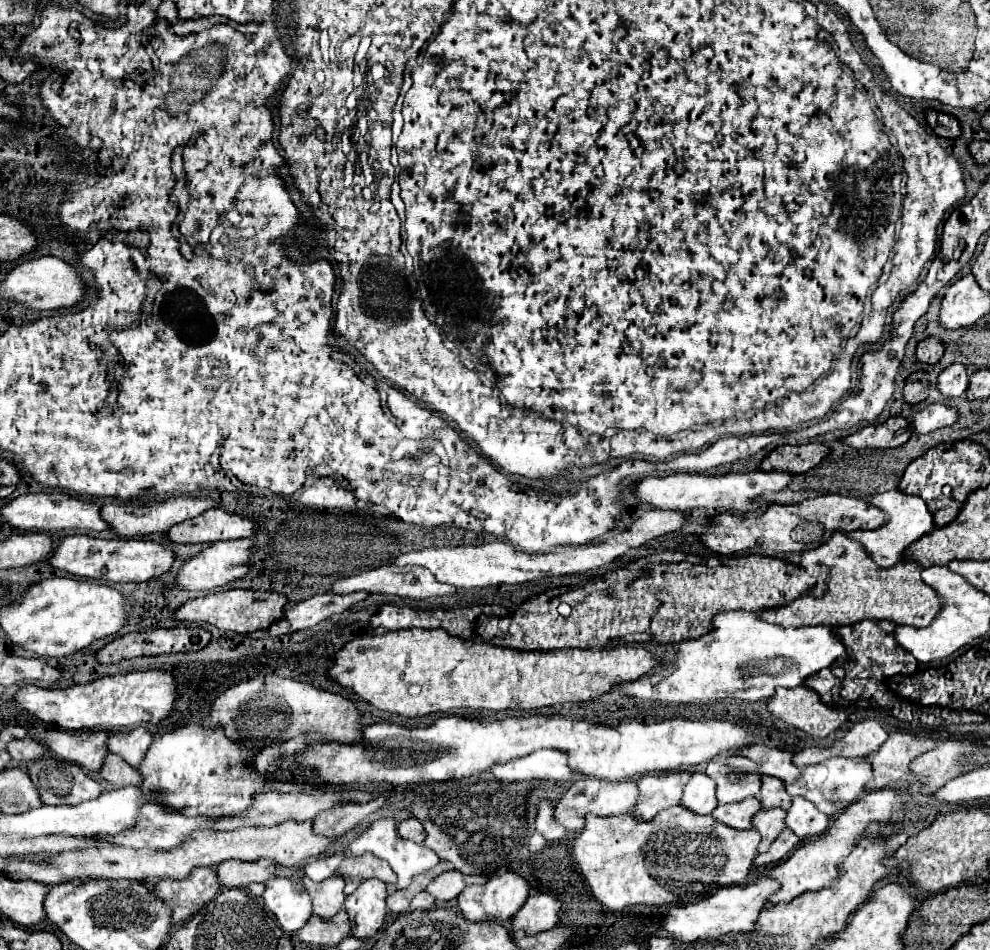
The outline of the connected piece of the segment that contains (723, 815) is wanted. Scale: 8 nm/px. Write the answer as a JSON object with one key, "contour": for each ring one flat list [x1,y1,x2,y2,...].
{"contour":[[748,797,748,799,740,801,740,803,718,805,712,811,712,815,718,821,722,821,722,823,734,827,734,829,752,829,752,819,760,809,762,809,760,801,756,797]]}

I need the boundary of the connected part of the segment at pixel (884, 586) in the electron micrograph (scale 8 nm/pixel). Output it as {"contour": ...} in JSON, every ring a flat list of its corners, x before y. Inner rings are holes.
{"contour":[[832,533,832,537,828,541,824,541,820,547,804,551,800,561,820,561,822,563,822,571,820,573,812,566,802,567,806,571,806,575,812,577,814,587,808,589,798,599,794,599,792,603,784,605,784,607,758,611,760,617,766,623,780,625,780,627,802,627,802,625,828,625,828,627,834,627,834,625,852,625,852,623,858,623,862,619,886,619,886,621,892,621,896,625,926,627,932,621,932,617,938,613,938,609,940,609,938,595,922,581,916,563,898,563,896,567,878,569,878,565,872,563,872,559,862,549,862,545,850,541,848,535,844,535,844,533],[828,561,838,561,838,569,834,565,830,567]]}

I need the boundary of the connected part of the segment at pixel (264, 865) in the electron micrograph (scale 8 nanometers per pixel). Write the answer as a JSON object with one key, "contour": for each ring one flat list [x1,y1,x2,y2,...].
{"contour":[[260,859,260,861,252,861,252,863,246,863,246,861,224,861,216,867,216,873,218,873,218,881,224,889,240,889,240,887,246,887,250,883,264,883,268,881,272,875,274,875,274,861,268,861,268,859]]}

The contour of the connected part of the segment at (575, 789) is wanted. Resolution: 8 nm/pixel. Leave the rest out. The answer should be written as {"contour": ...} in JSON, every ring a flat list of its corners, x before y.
{"contour":[[594,777,578,779,558,801,554,809,554,819,568,831,580,833,584,825,584,817,588,813,592,815,618,815,618,813,628,813,632,811,634,803,638,799,638,787,636,781,602,781]]}

